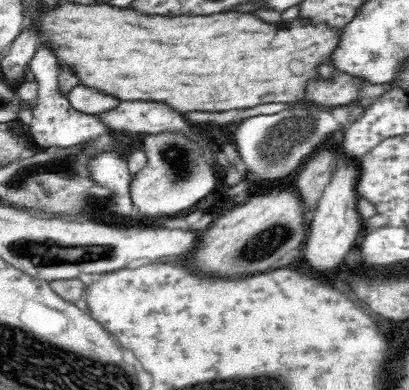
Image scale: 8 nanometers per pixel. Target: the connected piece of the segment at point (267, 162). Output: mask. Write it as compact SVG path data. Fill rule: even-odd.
M304 105L275 115L257 115L243 119L241 127L237 127L237 133L234 133L234 146L251 174L273 182L273 179L285 179L298 171L301 161L309 157L317 149L317 145L321 146L321 143L337 135L337 129L338 122L330 111L317 105Z

